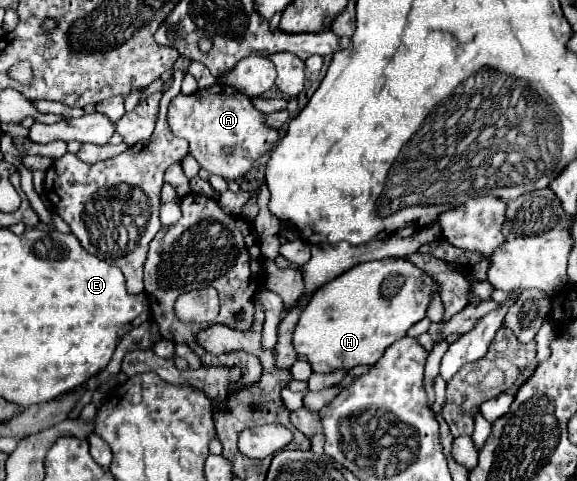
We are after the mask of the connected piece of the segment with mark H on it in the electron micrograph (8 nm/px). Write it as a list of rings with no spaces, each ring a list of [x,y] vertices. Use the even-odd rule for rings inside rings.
[[[403,257],[359,263],[311,295],[295,327],[293,347],[307,357],[313,373],[375,365],[389,345],[425,317],[435,291],[437,283]]]

